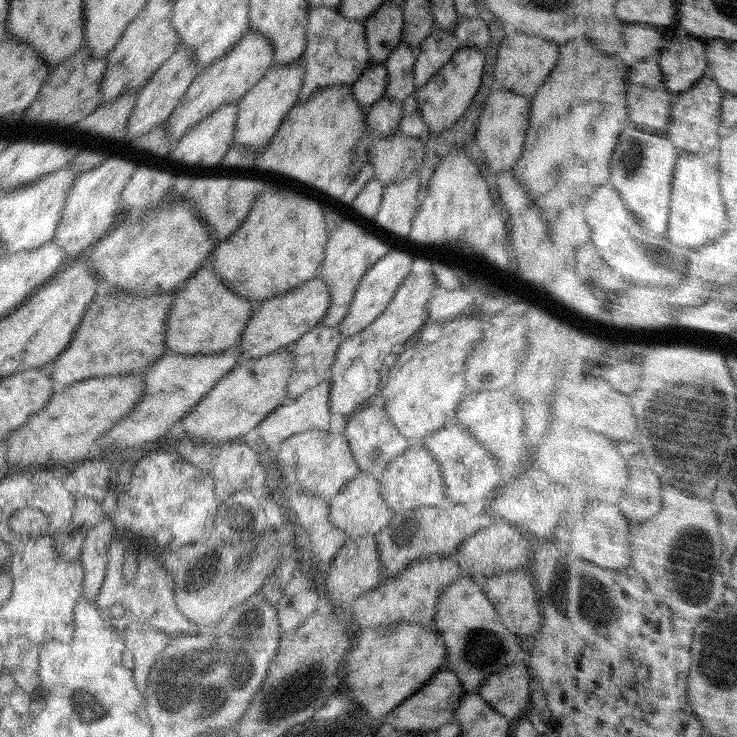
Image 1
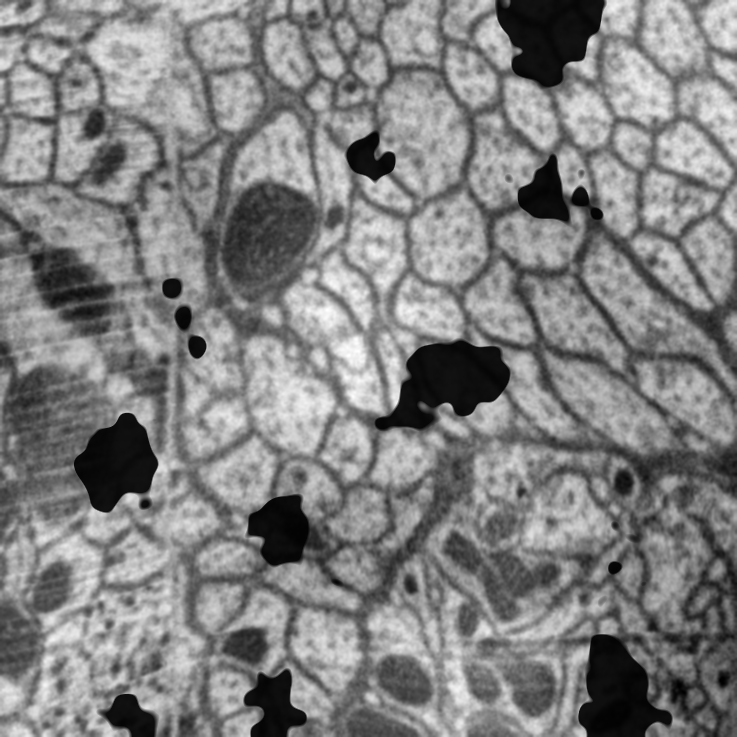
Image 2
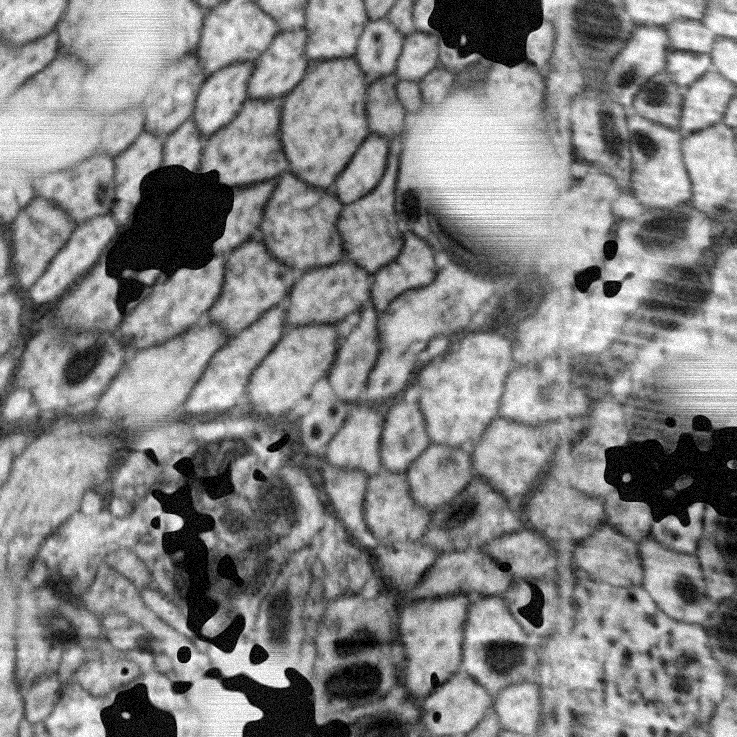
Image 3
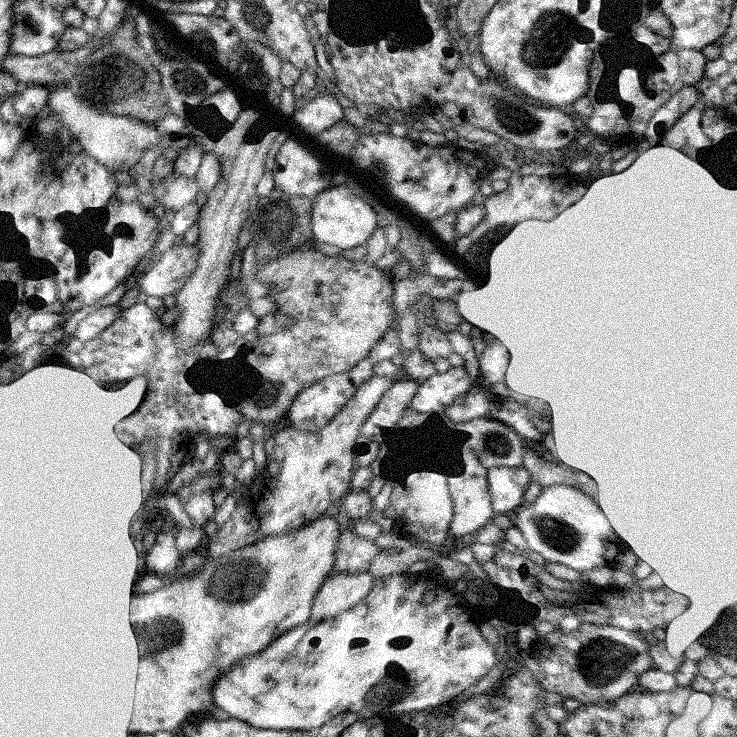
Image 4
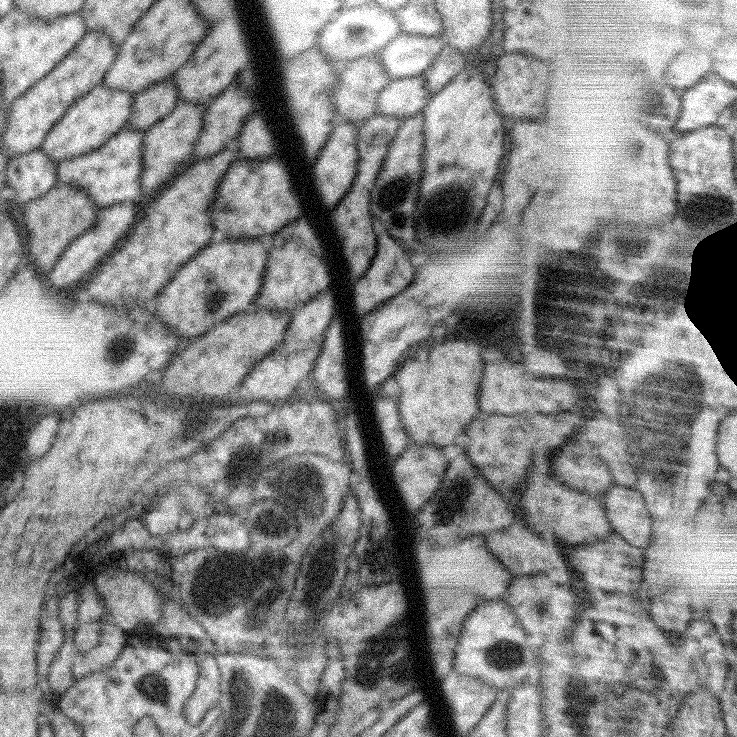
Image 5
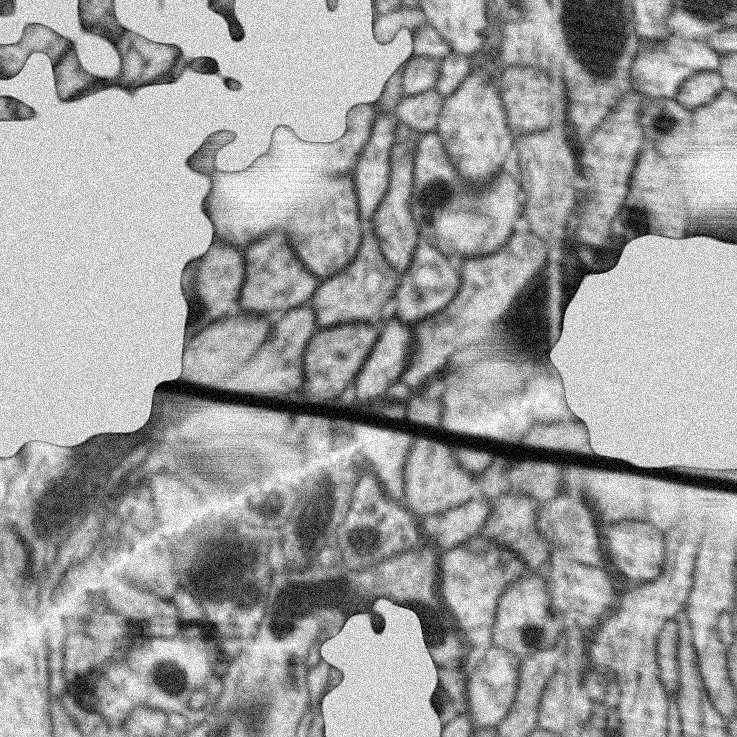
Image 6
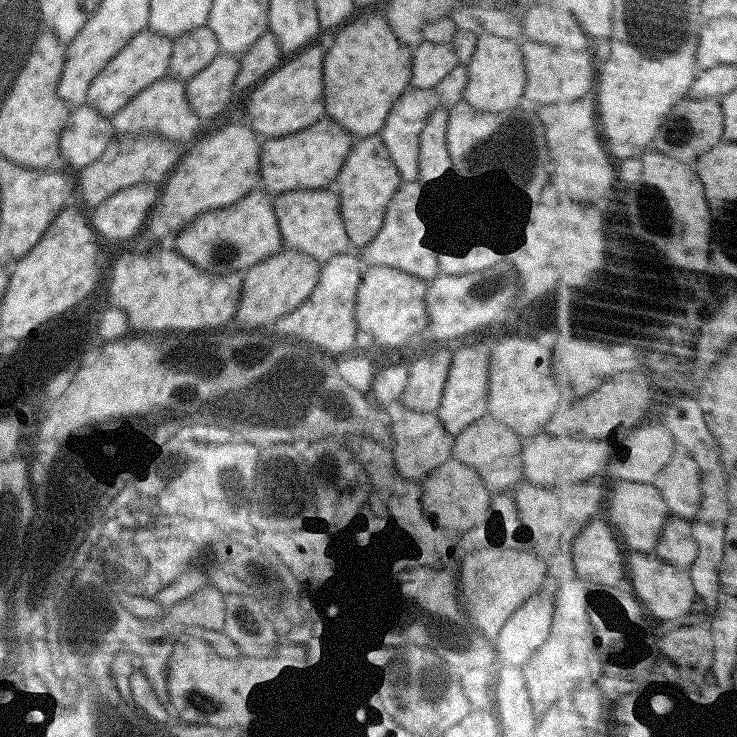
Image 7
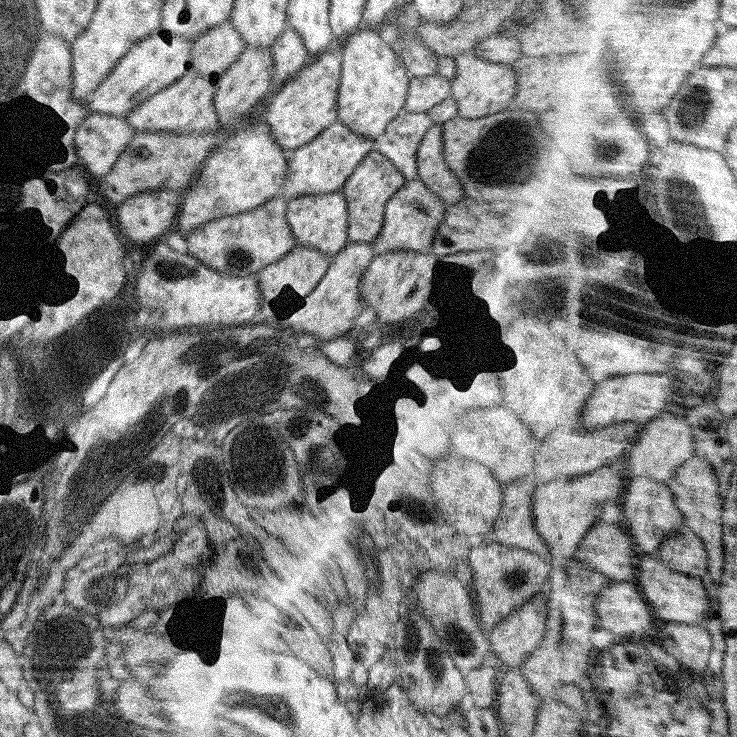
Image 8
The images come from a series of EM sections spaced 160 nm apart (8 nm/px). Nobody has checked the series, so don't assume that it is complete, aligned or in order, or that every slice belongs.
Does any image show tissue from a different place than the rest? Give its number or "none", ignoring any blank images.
4

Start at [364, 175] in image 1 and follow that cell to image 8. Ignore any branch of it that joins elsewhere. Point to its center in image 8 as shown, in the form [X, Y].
[374, 82]

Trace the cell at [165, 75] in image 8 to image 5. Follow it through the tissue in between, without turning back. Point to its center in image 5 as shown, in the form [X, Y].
[91, 121]

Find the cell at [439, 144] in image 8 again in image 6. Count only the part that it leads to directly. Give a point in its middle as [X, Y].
[398, 236]

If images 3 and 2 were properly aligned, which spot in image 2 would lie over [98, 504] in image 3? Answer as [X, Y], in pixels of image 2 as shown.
[635, 502]

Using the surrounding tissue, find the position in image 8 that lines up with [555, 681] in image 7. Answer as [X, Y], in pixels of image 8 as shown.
[542, 685]

